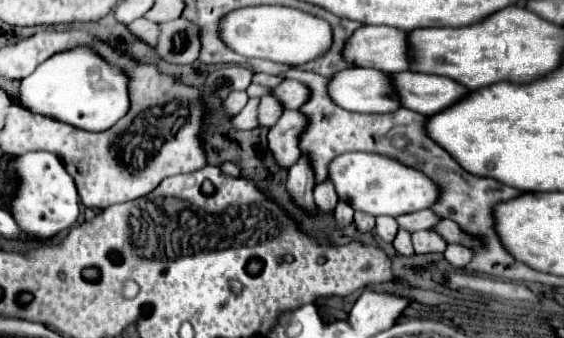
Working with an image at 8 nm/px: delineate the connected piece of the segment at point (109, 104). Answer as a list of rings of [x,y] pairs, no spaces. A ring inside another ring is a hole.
[[[77,45],[51,55],[25,77],[19,89],[19,103],[31,113],[63,121],[83,131],[107,131],[123,119],[131,107],[129,75],[103,59],[93,47]]]

